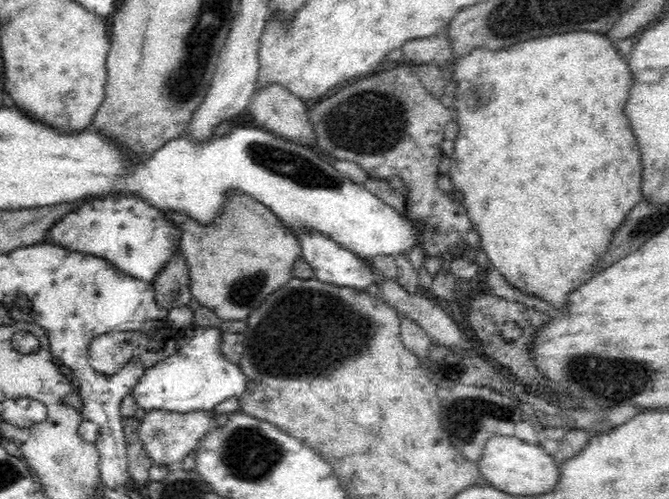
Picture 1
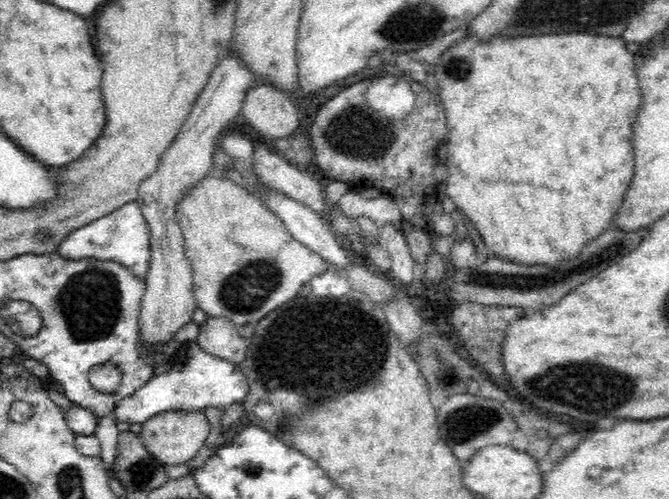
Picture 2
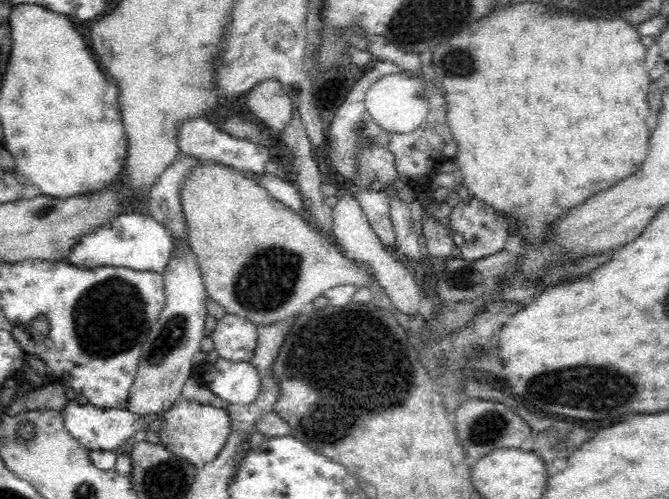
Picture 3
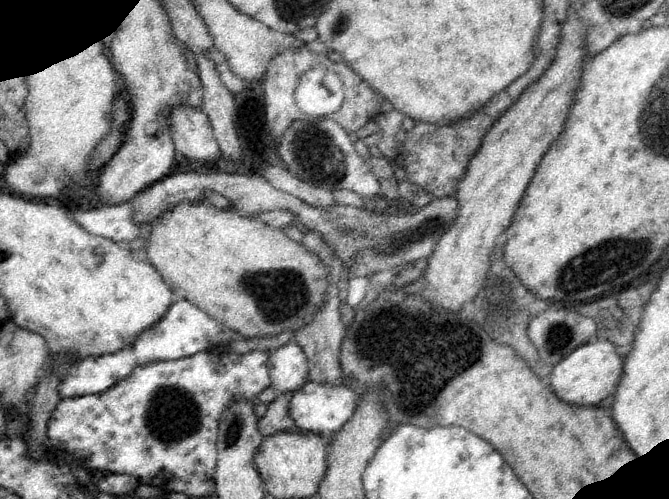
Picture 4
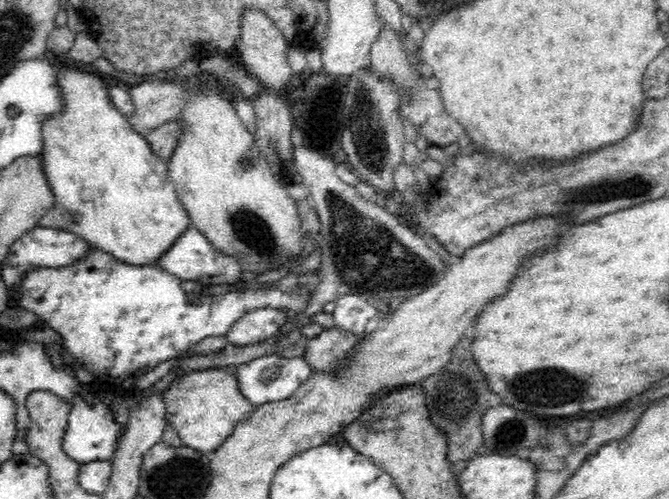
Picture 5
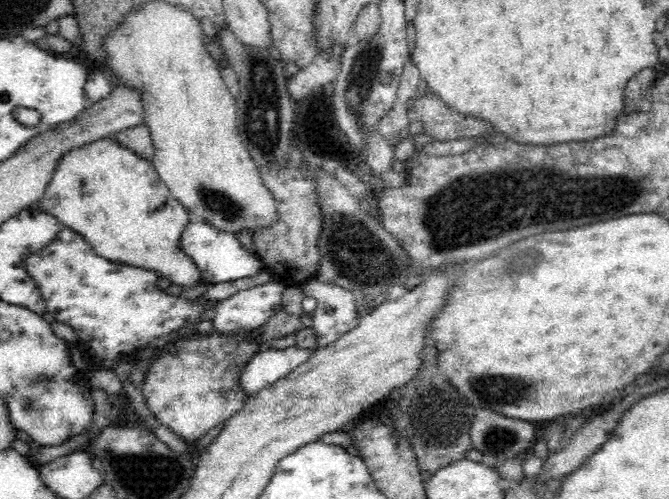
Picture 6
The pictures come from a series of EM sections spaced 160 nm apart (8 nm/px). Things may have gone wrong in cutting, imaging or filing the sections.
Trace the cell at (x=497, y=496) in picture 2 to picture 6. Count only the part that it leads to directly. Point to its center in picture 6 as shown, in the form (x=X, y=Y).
(x=468, y=491)

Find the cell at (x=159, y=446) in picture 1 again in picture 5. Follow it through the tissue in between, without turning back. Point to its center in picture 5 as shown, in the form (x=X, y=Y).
(x=205, y=418)

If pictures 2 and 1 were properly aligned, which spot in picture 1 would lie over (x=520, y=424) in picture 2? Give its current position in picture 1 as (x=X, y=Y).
(x=520, y=415)

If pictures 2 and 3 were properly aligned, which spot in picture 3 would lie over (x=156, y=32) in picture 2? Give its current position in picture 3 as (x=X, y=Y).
(x=163, y=44)

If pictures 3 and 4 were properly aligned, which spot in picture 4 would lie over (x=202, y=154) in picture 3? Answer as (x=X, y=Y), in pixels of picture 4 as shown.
(x=172, y=230)

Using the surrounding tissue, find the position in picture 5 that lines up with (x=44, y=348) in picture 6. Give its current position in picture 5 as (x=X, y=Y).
(x=58, y=357)

